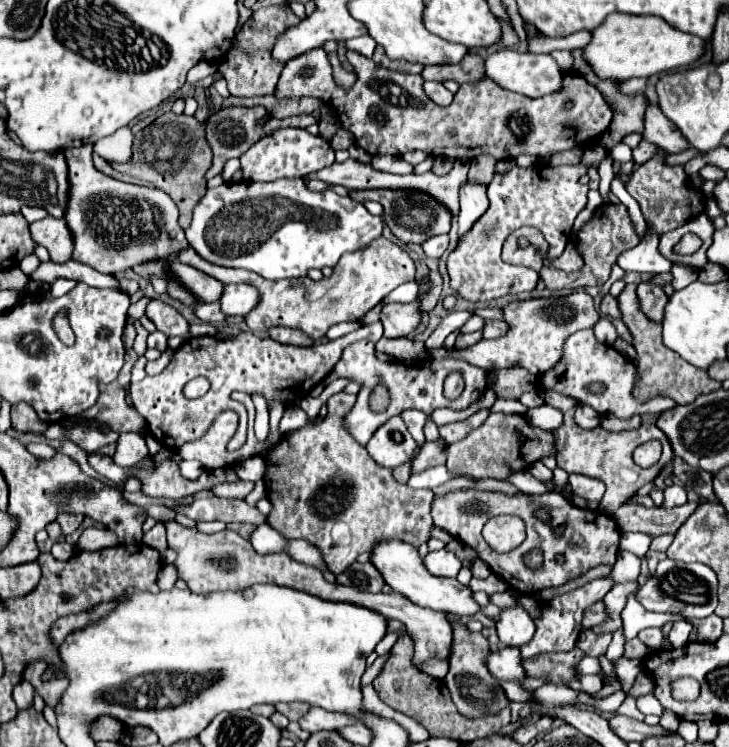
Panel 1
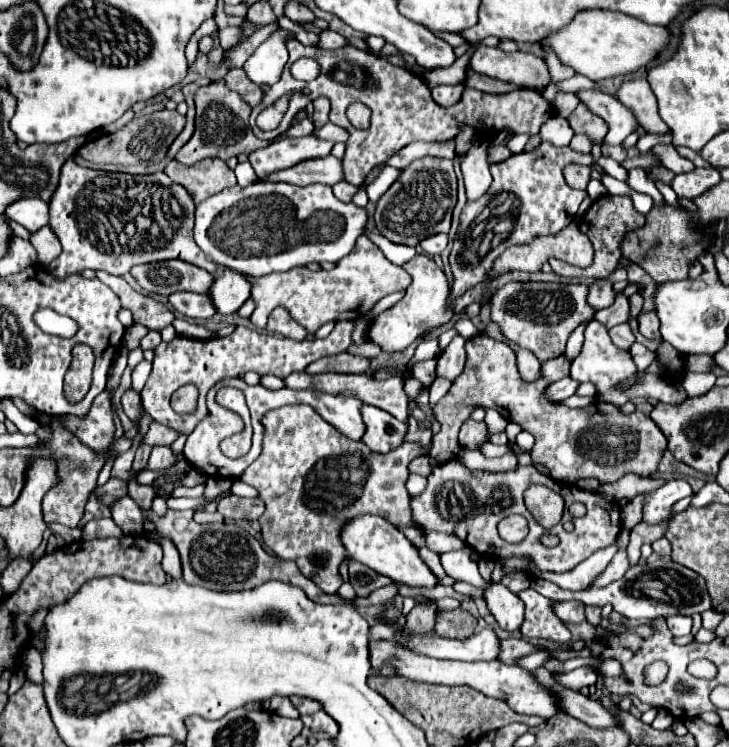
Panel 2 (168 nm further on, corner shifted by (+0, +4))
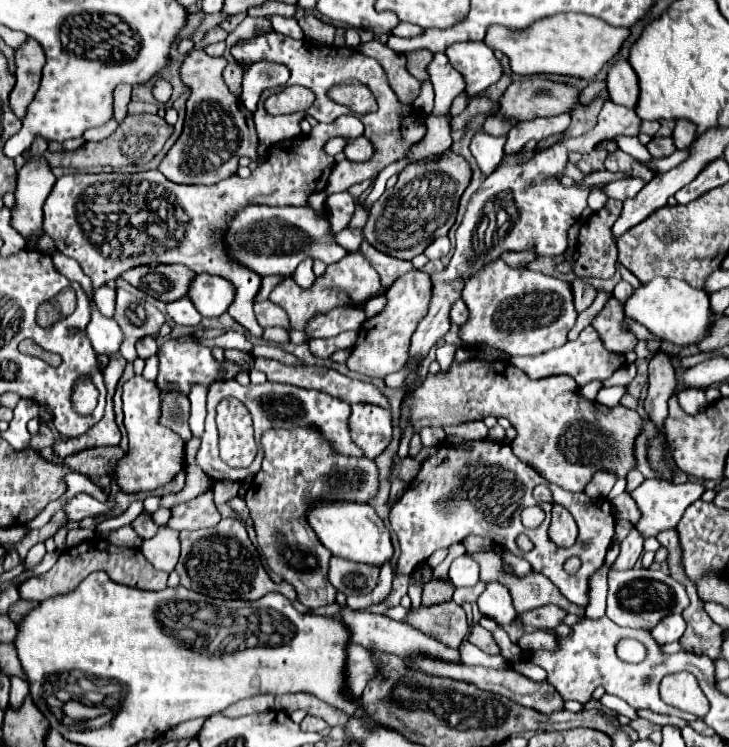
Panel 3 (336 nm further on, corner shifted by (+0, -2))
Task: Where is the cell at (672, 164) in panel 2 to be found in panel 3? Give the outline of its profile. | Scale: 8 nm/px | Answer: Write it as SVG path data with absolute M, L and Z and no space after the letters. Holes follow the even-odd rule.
M658 138L648 142L648 150L652 158L666 158L672 154L672 138Z

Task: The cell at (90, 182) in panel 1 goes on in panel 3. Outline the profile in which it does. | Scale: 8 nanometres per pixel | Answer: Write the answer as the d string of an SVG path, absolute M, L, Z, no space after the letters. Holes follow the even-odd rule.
M352 114L342 116L342 118L338 118L338 120L332 122L332 124L316 124L316 126L312 128L312 132L310 132L310 138L300 138L300 136L298 136L296 140L286 140L286 142L282 142L282 144L274 144L274 148L268 150L268 162L262 164L262 166L258 166L258 168L252 172L250 178L242 180L240 176L234 176L234 178L230 176L230 178L226 178L226 180L222 180L222 182L218 182L218 184L212 184L212 186L194 186L194 184L188 186L188 184L176 184L176 182L170 182L166 176L162 176L158 170L150 170L150 172L144 172L144 174L72 174L72 176L62 176L62 178L56 180L56 184L54 184L52 192L50 192L50 196L48 196L46 202L44 202L44 232L54 240L54 244L58 246L58 252L68 254L68 258L78 260L82 272L92 280L94 288L100 288L100 286L102 286L106 280L110 280L110 278L118 278L118 276L122 276L122 274L124 274L126 270L130 270L130 268L136 268L136 266L150 266L152 262L154 262L154 264L182 264L182 266L190 268L190 270L196 272L196 274L218 274L218 276L230 280L230 282L236 286L234 308L230 308L228 314L230 314L238 324L242 324L242 326L244 326L252 336L262 338L262 326L258 326L258 320L256 320L254 310L252 310L252 304L254 304L252 300L254 300L254 296L256 296L256 292L258 292L258 288L260 288L260 278L258 278L258 274L254 274L254 272L250 272L250 270L246 270L246 268L242 268L242 266L230 262L230 260L224 256L222 242L220 242L220 234L224 232L224 226L226 226L226 220L224 220L224 218L230 216L234 210L246 206L248 202L266 202L266 204L270 204L270 206L288 206L288 204L292 204L292 206L300 206L300 204L306 204L308 198L310 198L314 192L322 192L322 190L326 188L326 184L328 184L328 176L330 176L330 170L334 168L334 158L322 154L322 142L326 142L326 140L332 138L332 136L360 136L360 134L362 134L362 124L360 124L360 122L356 120L356 116L352 116ZM162 184L164 184L164 190L162 190ZM158 186L160 186L160 190L158 190ZM132 192L160 192L160 198L164 198L164 202L170 202L170 196L172 196L174 202L176 202L176 206L180 204L178 208L182 210L184 218L188 218L188 220L186 220L186 228L184 228L184 234L180 236L180 240L178 240L178 244L170 244L170 230L172 230L172 228L168 226L168 216L166 216L166 212L160 212L160 218L158 218L158 224L160 224L160 236L154 236L154 234L150 234L150 236L138 236L138 234L136 234L136 232L148 232L148 214L144 212L142 204L134 204L134 202L132 202L132 198L136 198ZM142 212L144 212L144 214L142 214ZM124 230L132 230L132 232L128 232L128 234L136 234L136 236L122 236ZM238 306L240 306L240 308L238 308Z

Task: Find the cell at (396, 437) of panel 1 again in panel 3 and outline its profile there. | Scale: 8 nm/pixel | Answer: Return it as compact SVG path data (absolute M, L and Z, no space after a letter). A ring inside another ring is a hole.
M354 404L350 416L354 442L364 450L364 456L380 456L392 440L392 414L380 406Z

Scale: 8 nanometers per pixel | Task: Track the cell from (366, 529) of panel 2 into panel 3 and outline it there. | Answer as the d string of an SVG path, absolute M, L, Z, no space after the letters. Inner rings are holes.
M318 502L308 514L308 522L318 534L320 542L334 554L358 564L384 566L394 556L390 532L376 516L370 504L344 504L344 502Z

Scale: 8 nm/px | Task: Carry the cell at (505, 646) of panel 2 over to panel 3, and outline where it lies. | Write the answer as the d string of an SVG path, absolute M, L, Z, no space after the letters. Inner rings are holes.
M474 626L472 634L470 634L470 642L476 644L480 650L484 650L486 654L500 654L500 646L494 642L492 634L488 630L484 630L482 626Z

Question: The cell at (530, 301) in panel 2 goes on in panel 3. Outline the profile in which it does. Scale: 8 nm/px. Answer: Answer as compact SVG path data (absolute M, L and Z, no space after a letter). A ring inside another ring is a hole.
M490 262L486 270L466 280L462 298L470 310L468 322L460 328L466 346L488 344L510 356L536 356L564 346L578 318L570 282L532 270L510 270L502 262Z

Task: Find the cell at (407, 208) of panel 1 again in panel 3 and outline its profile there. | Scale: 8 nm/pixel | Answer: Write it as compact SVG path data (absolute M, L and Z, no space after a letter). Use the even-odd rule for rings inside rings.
M446 150L436 164L406 166L398 176L396 186L386 190L374 202L368 222L362 228L364 240L376 250L400 260L412 260L414 256L422 254L430 242L446 236L452 228L458 212L458 200L466 190L470 176L472 172L468 162L452 150Z

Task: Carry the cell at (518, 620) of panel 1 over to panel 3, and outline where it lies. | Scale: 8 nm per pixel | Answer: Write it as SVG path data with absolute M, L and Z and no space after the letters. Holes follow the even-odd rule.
M490 582L486 590L478 598L478 608L482 616L496 620L500 626L512 624L516 620L516 610L512 604L512 596L508 588L500 582Z

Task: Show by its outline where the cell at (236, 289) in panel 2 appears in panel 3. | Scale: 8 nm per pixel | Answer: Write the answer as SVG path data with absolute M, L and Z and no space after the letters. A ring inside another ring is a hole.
M198 274L190 286L188 298L206 318L218 318L228 312L236 298L236 288L230 280L210 274Z

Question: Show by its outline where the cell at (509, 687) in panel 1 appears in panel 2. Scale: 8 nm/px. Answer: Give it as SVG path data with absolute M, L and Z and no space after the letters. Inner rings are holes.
M370 640L370 664L372 670L378 672L384 664L392 664L396 676L402 676L406 680L418 680L428 684L454 684L454 686L470 686L484 696L506 700L510 708L514 708L520 714L536 714L542 718L552 718L558 714L558 702L556 698L542 688L528 670L518 666L502 664L500 660L490 662L454 662L454 660L436 660L428 656L418 656L414 652L408 652L404 646L400 646L394 640Z

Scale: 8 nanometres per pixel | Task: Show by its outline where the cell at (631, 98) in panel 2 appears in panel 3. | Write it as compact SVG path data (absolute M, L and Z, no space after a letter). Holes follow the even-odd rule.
M618 60L610 72L608 72L608 94L610 100L634 110L638 106L638 96L640 96L640 86L638 86L638 76L632 70L632 66L626 60Z

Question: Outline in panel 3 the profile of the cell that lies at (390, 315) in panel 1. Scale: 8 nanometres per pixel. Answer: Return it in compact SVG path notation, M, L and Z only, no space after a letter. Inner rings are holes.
M414 268L388 288L386 298L388 298L388 306L378 316L368 318L360 326L358 340L346 364L350 370L372 378L384 378L392 372L398 372L406 364L410 352L410 338L418 322L428 314L428 304L432 298L432 278L428 272Z

